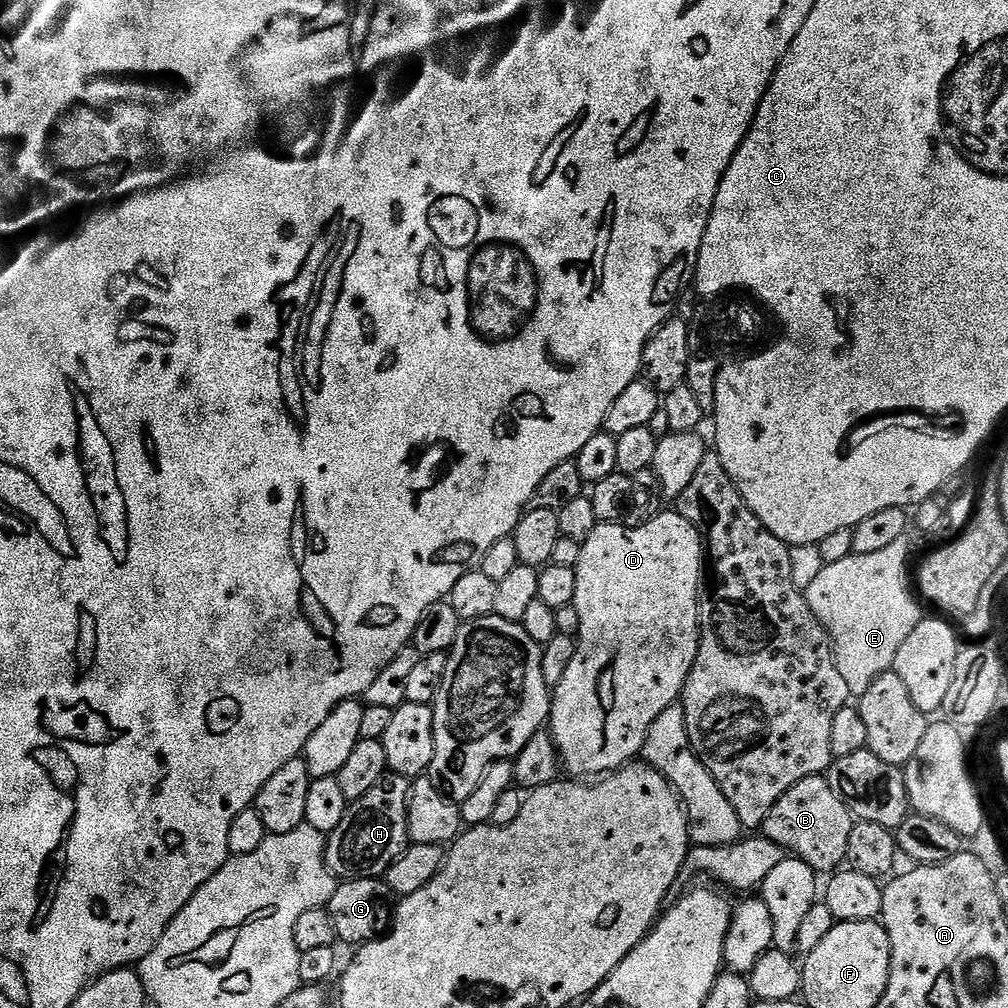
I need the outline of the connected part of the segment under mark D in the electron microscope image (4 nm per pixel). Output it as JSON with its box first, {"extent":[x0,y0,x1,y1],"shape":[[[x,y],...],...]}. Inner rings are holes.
{"extent":[550,510,706,778],"shape":[[[672,510],[672,512],[660,512],[653,515],[651,518],[644,521],[637,528],[627,528],[621,524],[602,524],[596,527],[594,534],[590,534],[590,538],[586,538],[580,546],[580,557],[576,563],[576,577],[578,578],[578,590],[576,591],[576,609],[578,610],[578,626],[580,632],[575,636],[576,649],[574,650],[574,656],[570,658],[570,666],[566,666],[566,674],[562,677],[562,682],[558,682],[554,685],[554,691],[551,693],[552,697],[552,714],[550,717],[550,735],[554,743],[556,744],[556,754],[560,757],[560,763],[563,771],[572,778],[603,778],[613,772],[619,772],[625,764],[631,764],[640,756],[642,746],[646,742],[646,734],[650,734],[650,726],[654,722],[654,718],[658,718],[658,714],[662,714],[662,710],[666,710],[666,706],[677,703],[681,699],[684,691],[684,684],[688,681],[688,675],[690,670],[694,666],[694,662],[698,658],[698,646],[700,645],[700,602],[702,599],[702,581],[706,576],[706,549],[704,541],[700,535],[700,531],[694,527],[690,522],[686,522],[686,518],[680,516],[679,511]]]}

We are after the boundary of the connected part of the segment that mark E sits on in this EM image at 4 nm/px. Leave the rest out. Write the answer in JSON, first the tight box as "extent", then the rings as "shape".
{"extent":[806,535,922,698],"shape":[[[905,535],[874,554],[853,554],[850,558],[842,558],[842,562],[826,564],[806,591],[810,610],[832,640],[838,671],[842,673],[842,678],[853,697],[859,698],[881,674],[895,665],[898,646],[906,642],[914,626],[922,619],[921,601],[914,592],[912,597],[912,592],[908,589],[908,541],[909,537]]]}

